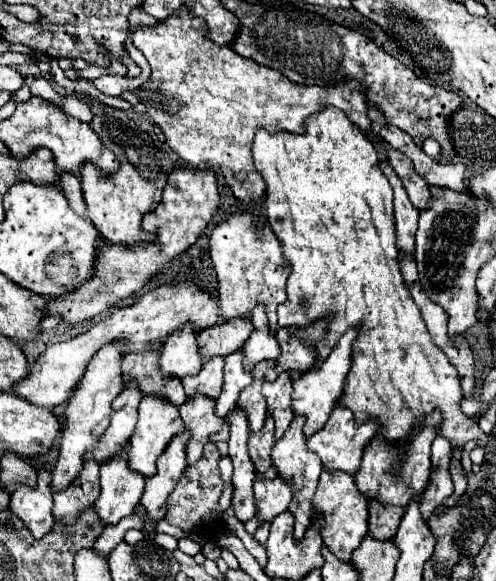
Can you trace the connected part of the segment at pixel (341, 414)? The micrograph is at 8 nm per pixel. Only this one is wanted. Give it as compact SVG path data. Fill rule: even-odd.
M336 403L326 425L314 437L308 439L308 449L314 451L322 459L322 467L326 471L344 471L348 475L356 475L360 461L362 461L362 453L374 435L376 435L376 421L374 419L366 421L364 425L356 425L352 411L344 409L344 407L340 407L340 403Z

